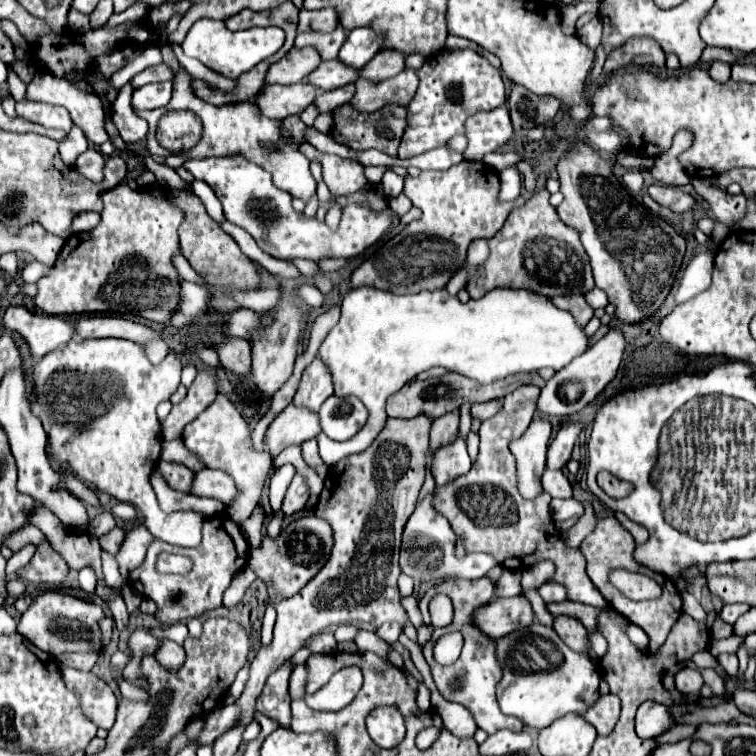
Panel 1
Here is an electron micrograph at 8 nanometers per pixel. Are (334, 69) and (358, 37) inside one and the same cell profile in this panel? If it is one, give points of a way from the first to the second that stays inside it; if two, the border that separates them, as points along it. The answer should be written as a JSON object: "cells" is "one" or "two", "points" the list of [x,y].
{"cells":"two","points":[[337,59],[344,61],[345,64],[353,65],[353,68],[360,69]]}

